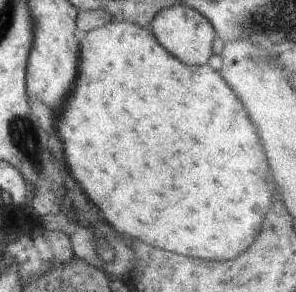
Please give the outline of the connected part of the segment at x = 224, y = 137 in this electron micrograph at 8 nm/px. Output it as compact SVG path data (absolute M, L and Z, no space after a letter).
M110 20L101 27L90 29L79 41L79 45L78 72L74 81L76 86L70 90L66 104L60 108L56 130L63 144L64 164L89 202L96 206L100 218L119 237L128 234L150 246L158 246L176 254L186 254L194 258L198 256L202 260L230 260L244 252L258 234L258 226L262 224L267 210L270 209L272 199L278 197L278 194L271 179L268 180L269 167L266 168L267 158L260 146L260 138L254 132L254 126L250 124L244 106L222 80L222 76L214 72L209 64L206 66L182 64L157 41L150 27L141 27L126 21Z

